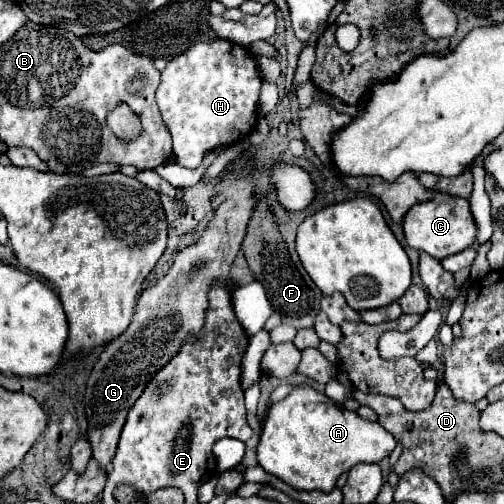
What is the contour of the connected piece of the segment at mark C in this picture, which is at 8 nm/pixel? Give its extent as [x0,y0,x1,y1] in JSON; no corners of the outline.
[403,194,477,258]

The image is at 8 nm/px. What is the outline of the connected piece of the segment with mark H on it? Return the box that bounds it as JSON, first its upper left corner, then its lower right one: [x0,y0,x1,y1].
[157,38,261,168]

